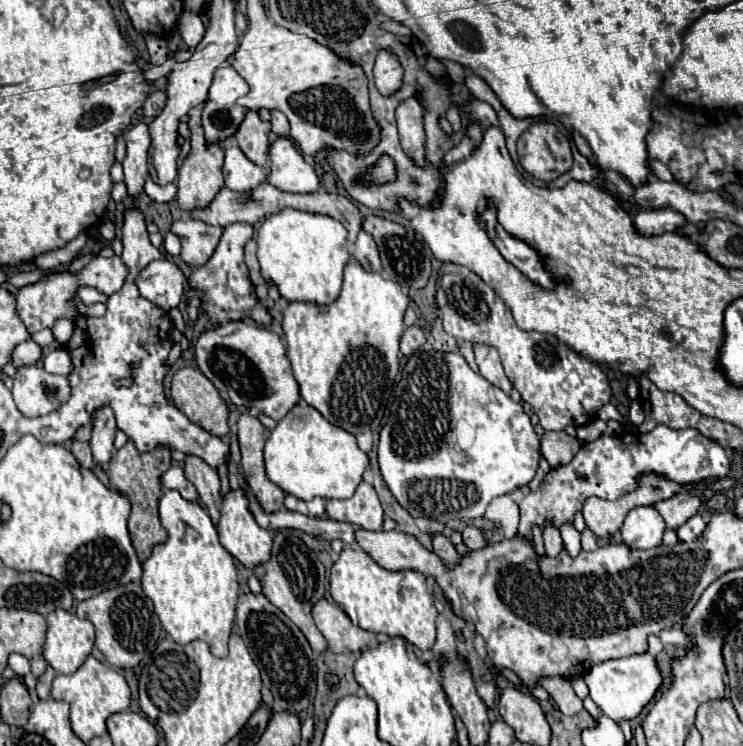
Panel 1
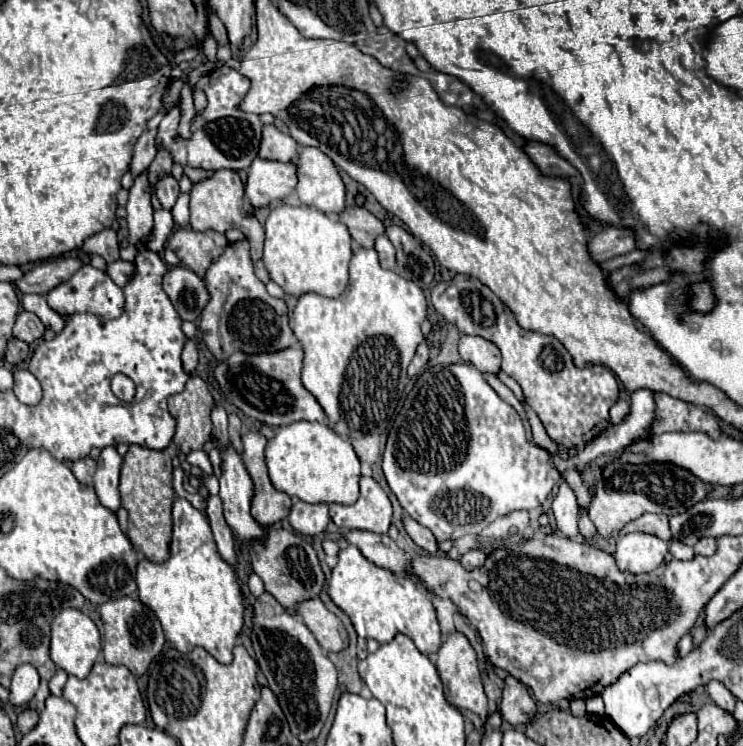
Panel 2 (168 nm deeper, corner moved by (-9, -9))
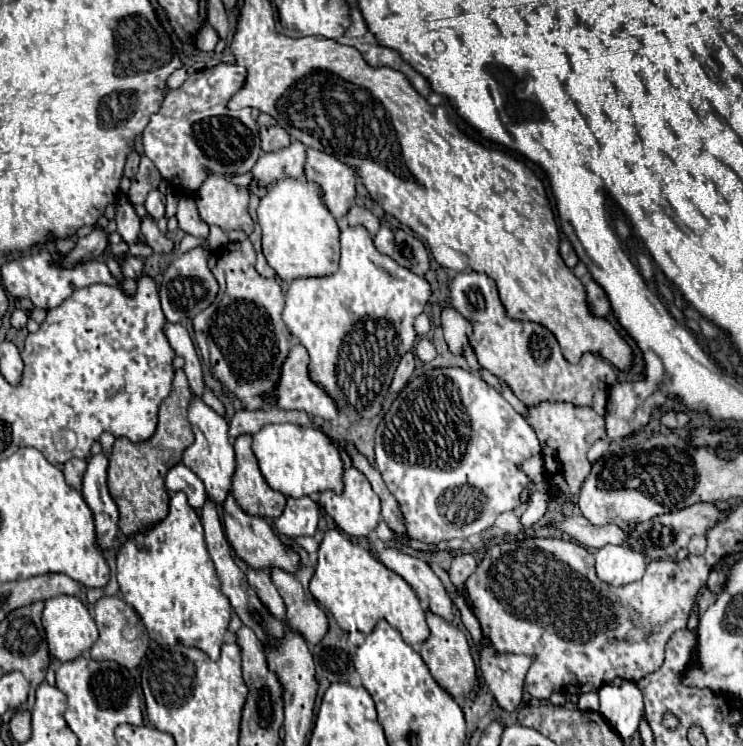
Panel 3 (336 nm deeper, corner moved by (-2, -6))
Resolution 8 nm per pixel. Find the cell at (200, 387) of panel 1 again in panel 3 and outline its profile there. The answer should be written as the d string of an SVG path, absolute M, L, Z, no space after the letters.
M182 369L176 371L172 381L170 395L162 401L160 413L158 413L158 427L154 435L146 441L132 443L126 441L126 437L118 437L112 453L110 453L110 465L108 465L108 491L120 511L118 527L124 535L132 535L136 531L142 531L158 521L162 521L168 515L168 491L164 485L166 471L182 461L182 453L190 443L194 443L194 433L186 419L186 409L190 403L190 385L186 379L186 373Z

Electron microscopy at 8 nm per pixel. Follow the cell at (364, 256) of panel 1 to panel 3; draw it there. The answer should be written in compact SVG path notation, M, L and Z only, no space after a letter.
M382 227L382 229L378 231L378 235L374 237L374 245L376 245L376 249L378 249L380 253L392 255L392 251L394 251L394 233L392 233L388 227Z

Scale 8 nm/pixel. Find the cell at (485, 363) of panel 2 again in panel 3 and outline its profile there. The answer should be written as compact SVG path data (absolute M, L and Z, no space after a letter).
M454 307L442 309L442 329L446 343L454 355L462 355L462 349L468 345L468 337L472 335L470 321L462 317L460 311L454 311Z

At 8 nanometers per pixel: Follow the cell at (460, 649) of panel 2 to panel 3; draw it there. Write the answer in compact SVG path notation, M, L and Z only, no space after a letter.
M426 611L426 621L428 621L430 637L422 643L422 649L420 649L420 655L422 655L424 663L428 665L432 677L452 697L468 695L472 691L474 681L476 681L476 667L474 667L474 661L472 661L472 655L470 655L470 647L468 647L468 641L464 637L464 633L458 627L454 627L452 623L448 623L442 617L434 615L432 611Z

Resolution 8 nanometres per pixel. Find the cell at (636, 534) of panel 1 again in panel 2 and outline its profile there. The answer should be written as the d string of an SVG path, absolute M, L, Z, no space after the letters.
M631 532L617 540L617 552L613 554L619 570L625 572L651 572L655 570L667 554L667 542L655 534Z

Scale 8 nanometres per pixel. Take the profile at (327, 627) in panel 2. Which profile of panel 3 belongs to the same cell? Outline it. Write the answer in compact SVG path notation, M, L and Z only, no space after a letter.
M272 567L270 577L286 605L286 627L302 635L308 643L318 643L328 631L328 619L316 599L302 589L300 581L292 573Z

